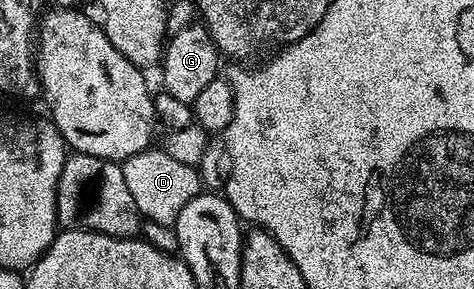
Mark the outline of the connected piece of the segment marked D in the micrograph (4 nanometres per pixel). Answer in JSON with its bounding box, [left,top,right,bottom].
[121,150,203,225]

